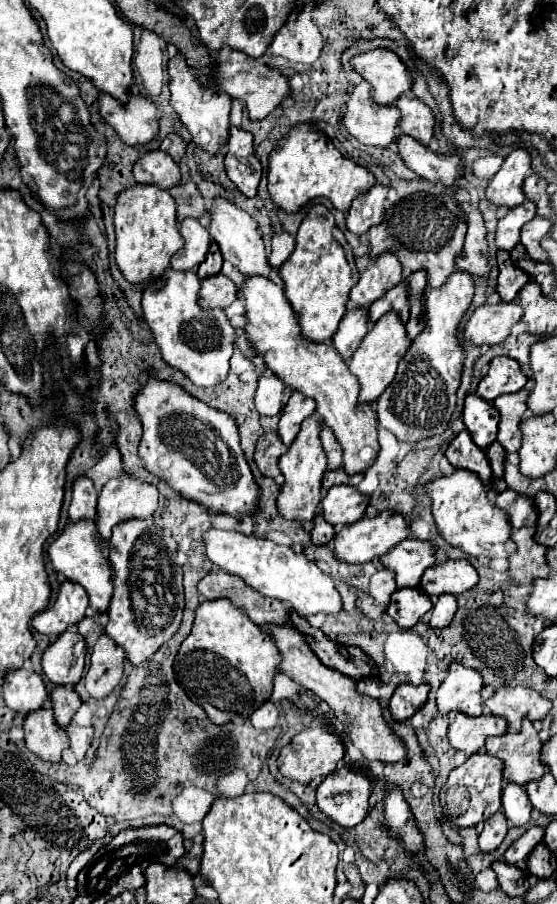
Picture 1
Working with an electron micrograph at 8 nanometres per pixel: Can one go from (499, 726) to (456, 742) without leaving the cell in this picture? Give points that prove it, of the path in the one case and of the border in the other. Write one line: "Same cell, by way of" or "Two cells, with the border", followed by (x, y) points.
Same cell, by way of (499, 730), (474, 733)

